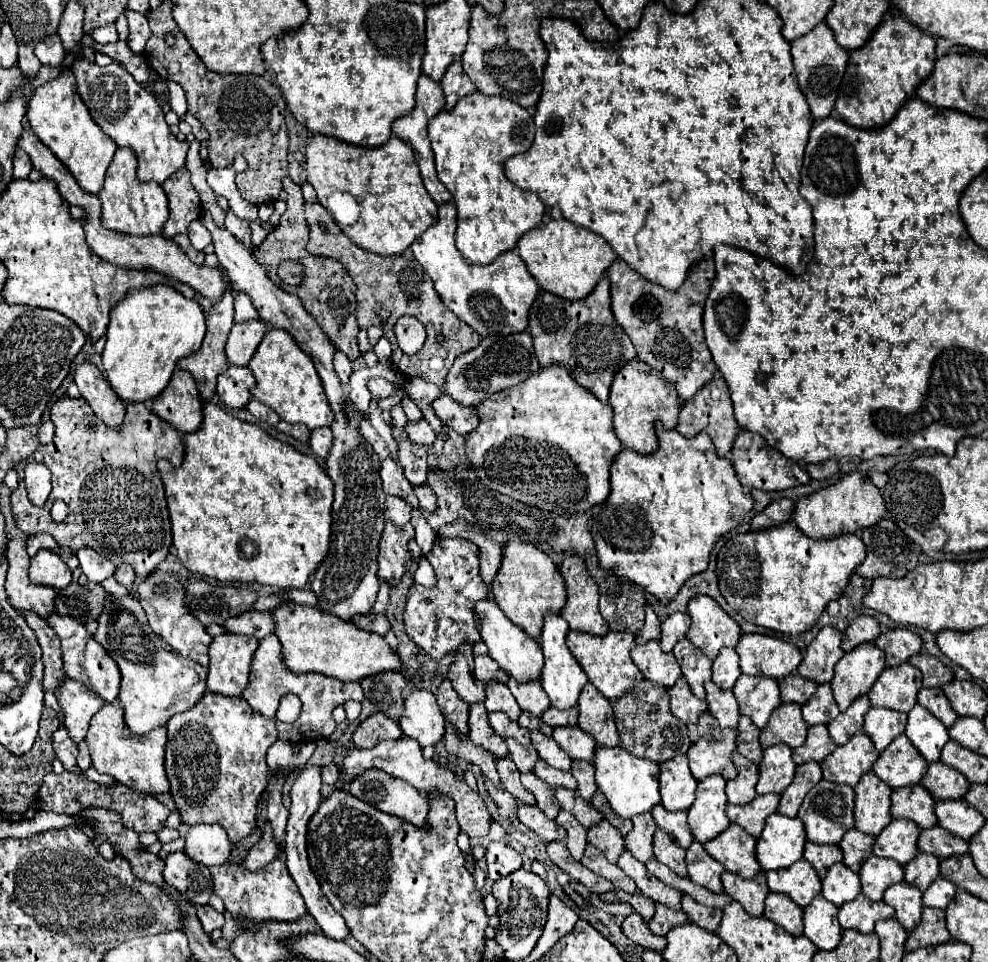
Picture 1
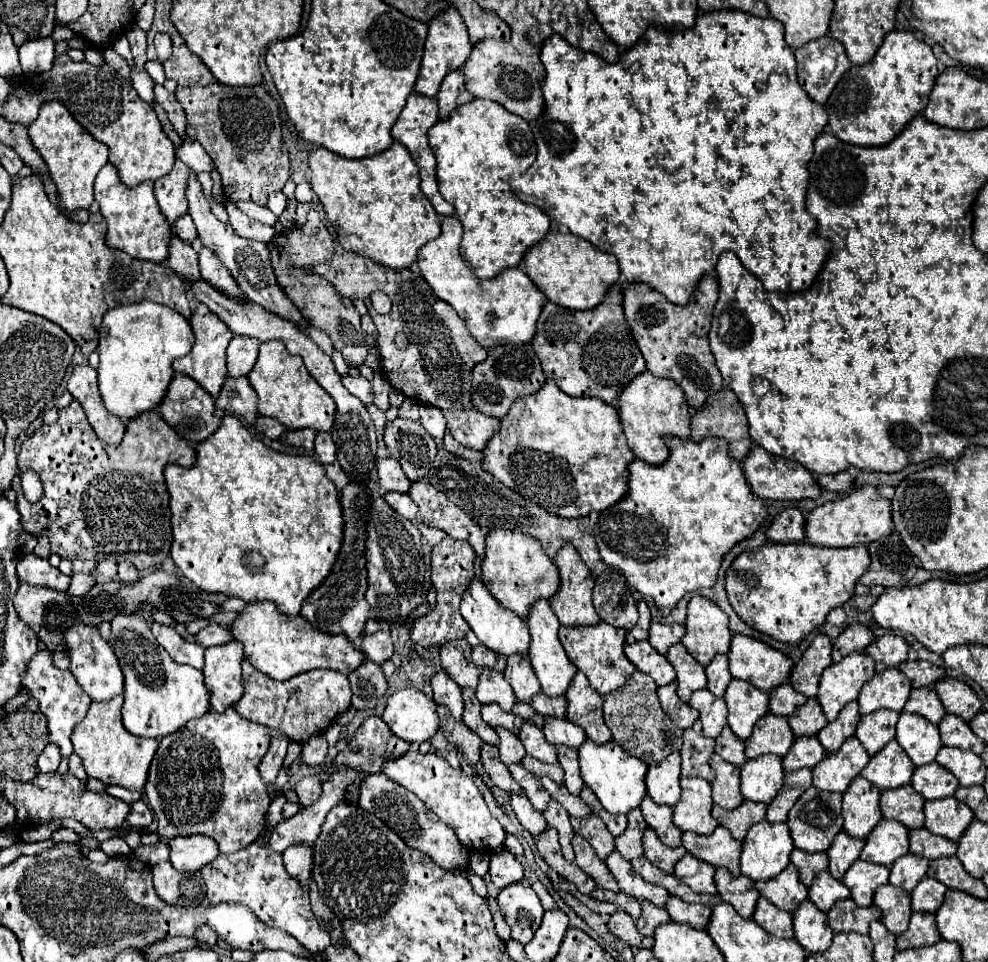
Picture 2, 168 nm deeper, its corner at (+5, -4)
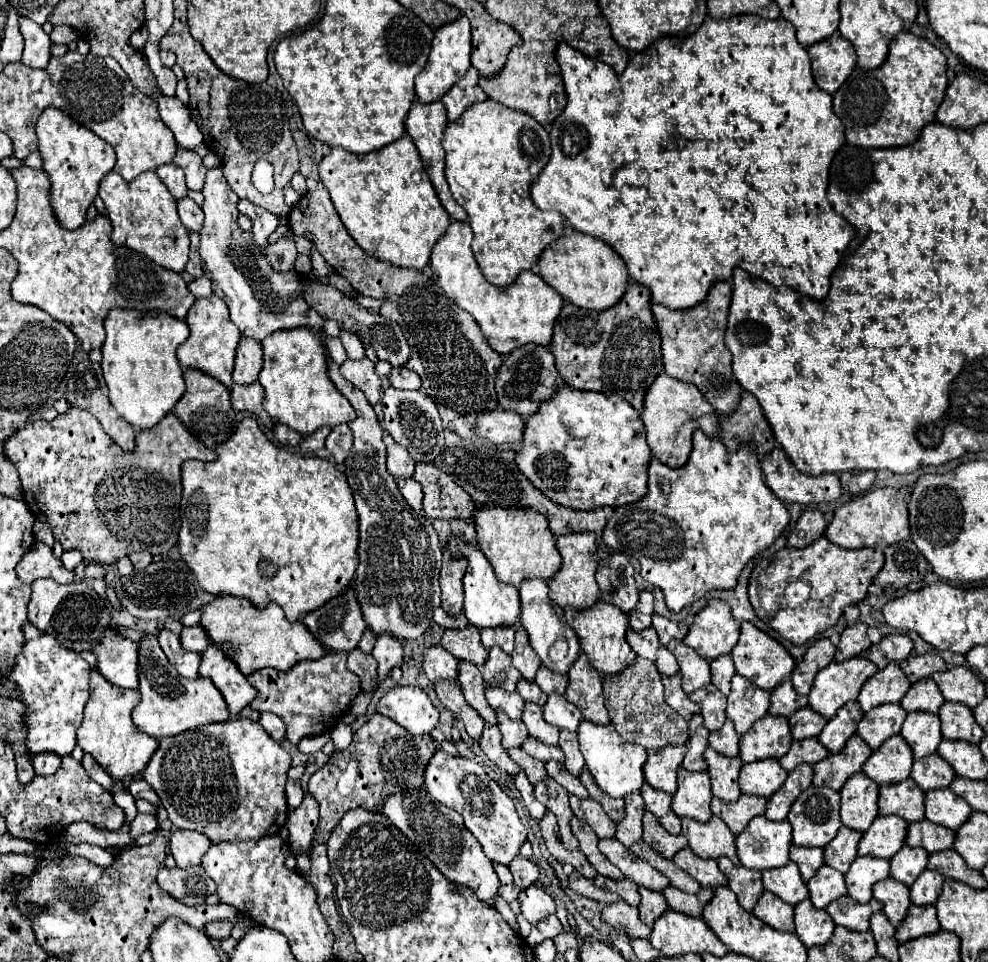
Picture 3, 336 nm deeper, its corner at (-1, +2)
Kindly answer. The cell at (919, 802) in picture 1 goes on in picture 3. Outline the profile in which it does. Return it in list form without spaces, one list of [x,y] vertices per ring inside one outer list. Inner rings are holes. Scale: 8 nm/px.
[[[905,779],[893,785],[879,787],[879,815],[897,815],[905,821],[925,819],[925,793],[915,785],[913,779]]]

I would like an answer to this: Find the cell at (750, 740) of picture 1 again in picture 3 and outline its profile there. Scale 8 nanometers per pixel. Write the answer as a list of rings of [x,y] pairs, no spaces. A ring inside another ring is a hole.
[[[731,719],[725,721],[721,733],[719,731],[713,731],[709,735],[709,747],[713,747],[721,755],[737,757],[737,753],[739,753],[739,735],[737,735]]]

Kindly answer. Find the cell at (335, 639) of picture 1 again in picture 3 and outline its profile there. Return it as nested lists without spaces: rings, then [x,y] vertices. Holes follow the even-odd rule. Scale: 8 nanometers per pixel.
[[[219,595],[211,603],[199,607],[199,611],[199,625],[205,629],[209,641],[213,645],[221,645],[227,657],[231,657],[237,669],[245,675],[263,667],[287,671],[291,669],[291,665],[303,659],[319,659],[327,653],[327,649],[319,641],[315,641],[307,627],[303,627],[303,623],[289,623],[283,609],[275,603],[271,603],[267,609],[257,609],[251,605],[251,601],[245,601],[241,597]]]

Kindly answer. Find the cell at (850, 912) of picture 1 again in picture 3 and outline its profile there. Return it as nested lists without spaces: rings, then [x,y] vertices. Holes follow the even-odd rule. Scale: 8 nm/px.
[[[849,895],[835,899],[825,907],[825,911],[831,915],[835,925],[847,927],[851,931],[867,931],[869,929],[869,917],[877,911],[881,911],[881,903],[871,899],[869,903],[855,903]]]

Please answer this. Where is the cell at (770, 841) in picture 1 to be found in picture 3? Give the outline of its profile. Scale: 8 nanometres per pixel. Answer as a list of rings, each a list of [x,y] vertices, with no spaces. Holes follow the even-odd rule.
[[[755,817],[737,835],[737,855],[747,869],[767,871],[789,863],[791,847],[791,823],[769,821],[767,817]]]

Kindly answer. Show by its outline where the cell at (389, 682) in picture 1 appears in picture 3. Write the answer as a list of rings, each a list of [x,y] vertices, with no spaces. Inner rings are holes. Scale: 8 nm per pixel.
[[[361,649],[349,651],[347,667],[361,679],[363,691],[373,691],[377,687],[377,663],[373,661],[373,655],[363,653]]]

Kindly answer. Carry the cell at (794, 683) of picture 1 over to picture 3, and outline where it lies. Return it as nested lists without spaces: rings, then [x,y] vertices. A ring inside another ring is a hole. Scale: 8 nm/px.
[[[785,679],[779,687],[775,687],[771,691],[769,713],[775,715],[775,717],[791,717],[795,711],[803,709],[805,705],[807,705],[805,697],[795,693],[795,689],[791,685],[791,679]]]

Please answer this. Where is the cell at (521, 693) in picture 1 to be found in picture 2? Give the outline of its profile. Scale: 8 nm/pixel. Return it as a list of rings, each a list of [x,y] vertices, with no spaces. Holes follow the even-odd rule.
[[[525,655],[509,657],[507,669],[505,669],[505,681],[509,681],[517,701],[521,701],[521,703],[531,703],[533,695],[537,695],[541,691],[539,681],[533,673],[533,667]]]

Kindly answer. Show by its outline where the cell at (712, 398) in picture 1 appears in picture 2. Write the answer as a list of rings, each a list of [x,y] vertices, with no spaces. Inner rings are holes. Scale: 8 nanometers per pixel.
[[[729,387],[711,395],[691,417],[691,439],[701,441],[703,437],[725,439],[729,443],[729,455],[737,461],[753,447],[745,411]]]

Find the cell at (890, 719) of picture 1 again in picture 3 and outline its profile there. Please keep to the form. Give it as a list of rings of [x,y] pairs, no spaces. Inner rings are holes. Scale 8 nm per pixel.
[[[899,703],[879,705],[879,707],[871,709],[869,713],[865,713],[865,717],[861,719],[861,723],[857,727],[857,735],[871,749],[877,749],[885,739],[889,739],[891,735],[897,735],[901,731],[905,717],[907,717],[907,711]]]

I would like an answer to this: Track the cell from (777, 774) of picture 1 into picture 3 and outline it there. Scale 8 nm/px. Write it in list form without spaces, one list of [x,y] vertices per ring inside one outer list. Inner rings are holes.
[[[763,759],[755,763],[745,763],[739,775],[739,787],[747,795],[771,797],[787,779],[787,771],[777,759]]]

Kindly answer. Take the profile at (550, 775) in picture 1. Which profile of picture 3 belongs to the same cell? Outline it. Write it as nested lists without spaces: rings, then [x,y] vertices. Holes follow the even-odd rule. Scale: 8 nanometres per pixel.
[[[527,737],[527,741],[523,741],[521,745],[525,749],[525,753],[529,753],[531,757],[539,759],[539,761],[559,761],[563,763],[563,751],[559,747],[549,747],[549,745],[543,745],[541,741],[533,739],[533,737]]]

